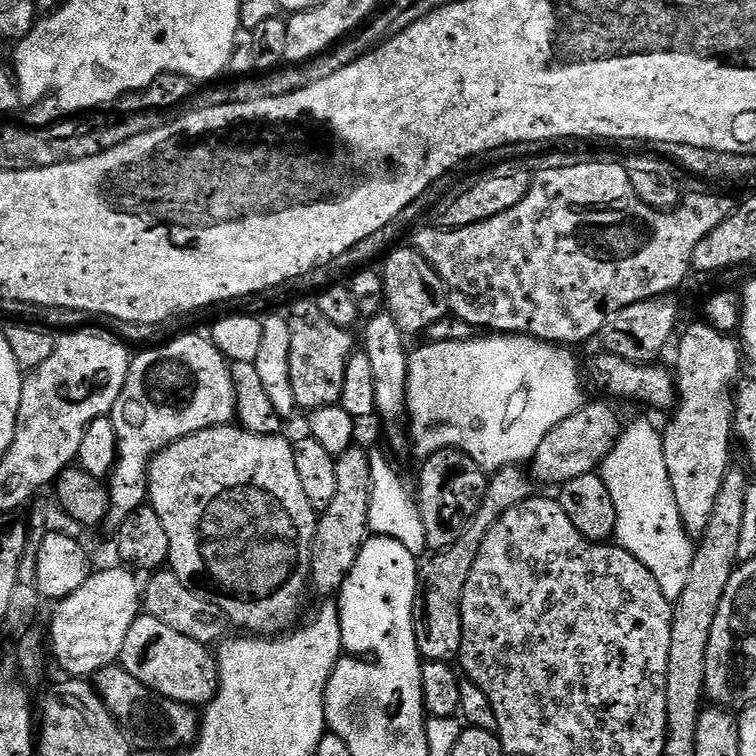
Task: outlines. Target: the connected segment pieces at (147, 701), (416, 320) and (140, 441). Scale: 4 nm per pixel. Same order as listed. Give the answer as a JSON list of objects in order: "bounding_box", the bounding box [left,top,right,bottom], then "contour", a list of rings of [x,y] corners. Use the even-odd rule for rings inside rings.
[{"bounding_box":[94,666,201,752],"contour":[[[119,666],[104,668],[94,677],[94,687],[113,718],[132,741],[133,749],[144,752],[176,752],[187,750],[196,743],[200,735],[201,717],[190,704],[174,702],[160,696],[154,690],[142,686],[134,674]]]},{"bounding_box":[382,248,449,334],"contour":[[[395,248],[382,260],[386,310],[406,334],[423,334],[430,326],[434,326],[434,322],[449,315],[448,291],[442,278],[438,278],[438,270],[434,270],[434,266],[430,266],[430,262],[426,262],[426,258],[422,258],[415,248]]]},{"bounding_box":[106,335,236,530],"contour":[[[207,335],[180,336],[177,340],[172,340],[169,344],[162,345],[161,348],[148,348],[145,352],[138,353],[137,356],[135,353],[135,355],[131,357],[128,365],[126,386],[122,386],[122,394],[118,394],[118,402],[114,402],[111,417],[114,422],[114,434],[118,434],[118,450],[116,451],[116,465],[112,467],[112,475],[109,476],[106,481],[108,485],[108,497],[110,498],[106,524],[107,527],[110,526],[109,529],[115,530],[122,526],[122,522],[126,518],[130,518],[130,514],[134,514],[134,510],[145,507],[148,499],[148,465],[151,464],[153,458],[155,458],[163,448],[169,448],[171,444],[178,442],[182,438],[186,438],[191,432],[228,426],[236,420],[236,395],[234,394],[234,382],[232,381],[232,369],[229,361],[225,360],[224,355],[221,354]]]}]

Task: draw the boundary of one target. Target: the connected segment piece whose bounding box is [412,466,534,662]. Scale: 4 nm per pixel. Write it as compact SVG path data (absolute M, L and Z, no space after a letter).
M520 466L500 468L491 473L488 489L474 514L474 518L464 528L464 533L454 542L454 546L433 551L428 561L418 568L418 586L414 598L414 634L418 650L425 661L455 661L462 646L462 590L466 590L466 578L470 578L470 566L478 558L478 550L494 522L506 514L518 502L530 499L534 494L534 481Z

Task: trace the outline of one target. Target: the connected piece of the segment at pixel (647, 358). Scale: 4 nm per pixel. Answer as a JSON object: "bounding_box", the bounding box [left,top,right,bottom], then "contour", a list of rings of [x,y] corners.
{"bounding_box":[598,295,680,364],"contour":[[[675,295],[655,296],[634,306],[626,306],[606,318],[598,337],[603,351],[614,354],[631,364],[654,364],[661,359],[664,347],[677,335],[680,324],[680,304]]]}

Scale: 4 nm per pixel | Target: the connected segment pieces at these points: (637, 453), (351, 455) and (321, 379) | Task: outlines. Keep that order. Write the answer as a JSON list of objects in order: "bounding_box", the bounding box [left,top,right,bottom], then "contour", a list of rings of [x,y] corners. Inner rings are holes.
[{"bounding_box":[599,420,694,602],"contour":[[[636,420],[621,431],[610,454],[600,465],[599,474],[606,482],[606,490],[610,490],[610,498],[614,498],[616,511],[615,543],[625,548],[650,574],[654,574],[654,582],[662,589],[666,598],[675,602],[686,590],[686,578],[690,578],[690,566],[694,551],[693,537],[684,528],[682,518],[678,514],[678,502],[674,502],[674,490],[670,486],[670,474],[666,474],[666,458],[664,457],[664,437],[659,427],[655,428],[648,420]]]},{"bounding_box":[308,446,372,598],"contour":[[[359,446],[348,448],[343,454],[336,457],[336,469],[338,470],[338,486],[330,506],[326,506],[326,510],[319,513],[316,521],[316,533],[312,539],[312,557],[308,571],[311,591],[324,596],[320,598],[332,598],[339,593],[340,587],[346,582],[346,578],[362,550],[364,541],[370,535],[368,515],[370,514],[370,498],[372,497],[372,470],[369,449],[359,448]]]},{"bounding_box":[287,299,354,410],"contour":[[[297,299],[291,308],[292,312],[287,313],[290,326],[290,382],[294,385],[296,407],[300,410],[335,408],[342,398],[342,378],[346,378],[346,362],[350,362],[354,351],[353,333],[329,322],[322,315],[322,310],[318,310],[315,299]]]}]

